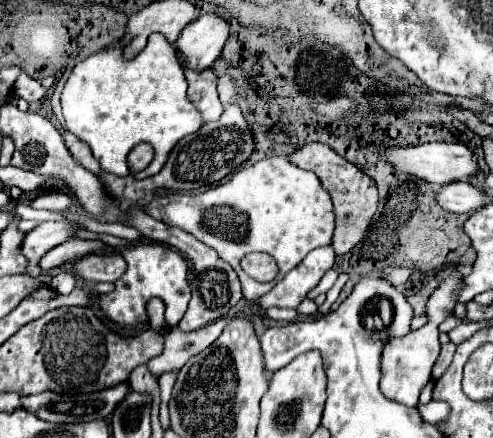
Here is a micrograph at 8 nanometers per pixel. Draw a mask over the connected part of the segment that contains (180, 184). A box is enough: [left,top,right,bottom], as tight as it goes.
[69,104,253,202]

